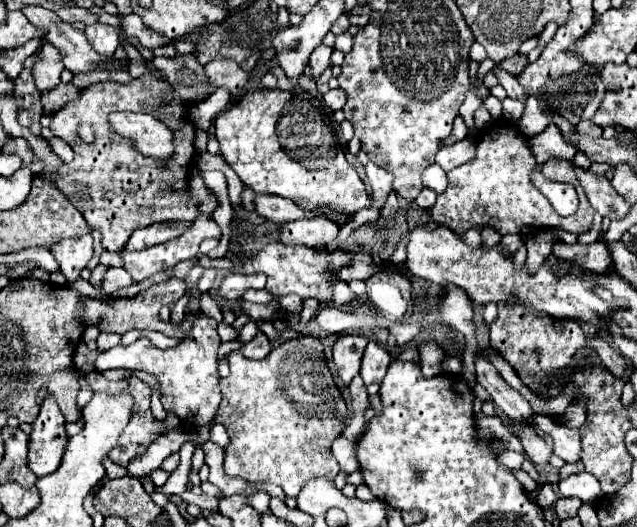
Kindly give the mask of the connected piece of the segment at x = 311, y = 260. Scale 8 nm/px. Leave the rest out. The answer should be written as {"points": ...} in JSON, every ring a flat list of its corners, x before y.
{"points":[[267,243,259,253,255,253,253,257,247,257,247,261,243,263,243,273,251,275,251,273,265,273,267,275,267,291,271,291,277,297,289,295,289,293,297,293,301,299,317,299,321,303,331,301,333,293,331,293,331,281,335,279,335,271,341,269,343,265,347,265,349,257,345,251,333,251,327,253,325,249,311,249,305,245,283,245,283,243]]}

